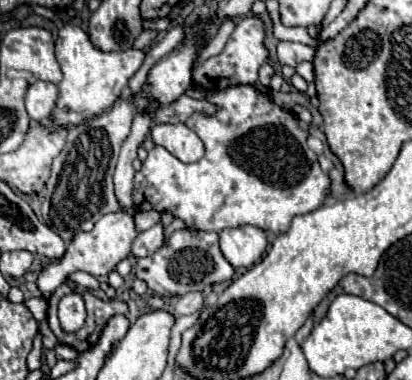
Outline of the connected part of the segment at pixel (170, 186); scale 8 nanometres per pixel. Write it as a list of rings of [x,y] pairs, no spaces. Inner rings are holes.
[[[231,86],[231,90],[219,90],[219,94],[207,94],[219,112],[211,118],[193,114],[185,122],[205,144],[205,156],[195,164],[183,164],[173,158],[163,146],[155,146],[143,168],[135,174],[135,206],[137,210],[169,210],[175,218],[181,218],[195,230],[225,230],[255,226],[263,232],[283,234],[289,230],[291,220],[299,214],[313,212],[323,206],[329,196],[331,178],[321,170],[317,154],[307,146],[309,132],[299,126],[293,112],[279,108],[267,94],[261,94],[253,86]]]

